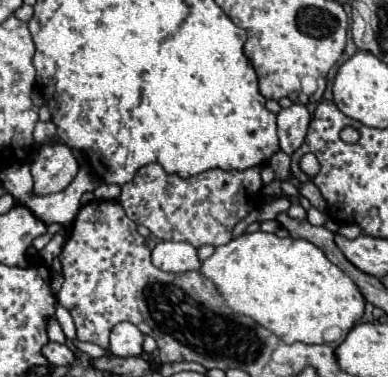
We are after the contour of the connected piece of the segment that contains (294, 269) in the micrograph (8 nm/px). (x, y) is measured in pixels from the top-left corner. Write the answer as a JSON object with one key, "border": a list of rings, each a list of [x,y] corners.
{"border":[[[242,233],[230,243],[214,249],[214,255],[202,261],[200,275],[212,279],[218,293],[224,297],[228,307],[238,315],[248,315],[262,327],[270,329],[284,343],[322,343],[322,333],[330,327],[340,327],[346,335],[364,313],[364,297],[356,283],[344,275],[328,257],[306,239],[278,237],[276,233]]]}

